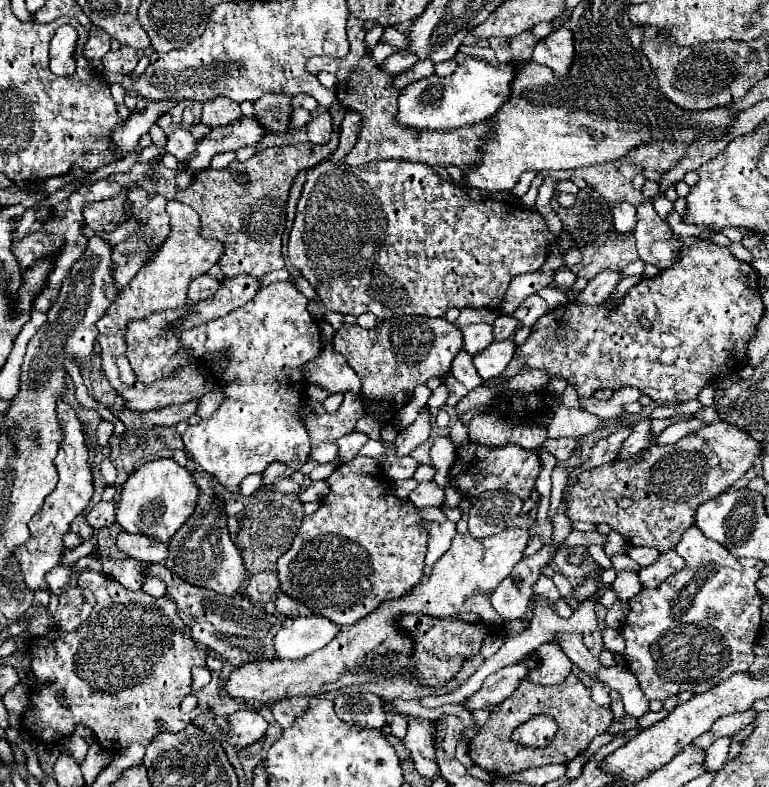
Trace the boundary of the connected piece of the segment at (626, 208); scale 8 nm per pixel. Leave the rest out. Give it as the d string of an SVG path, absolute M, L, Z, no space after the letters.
M617 203L613 207L613 223L619 233L633 231L633 225L637 225L637 211L629 203Z

